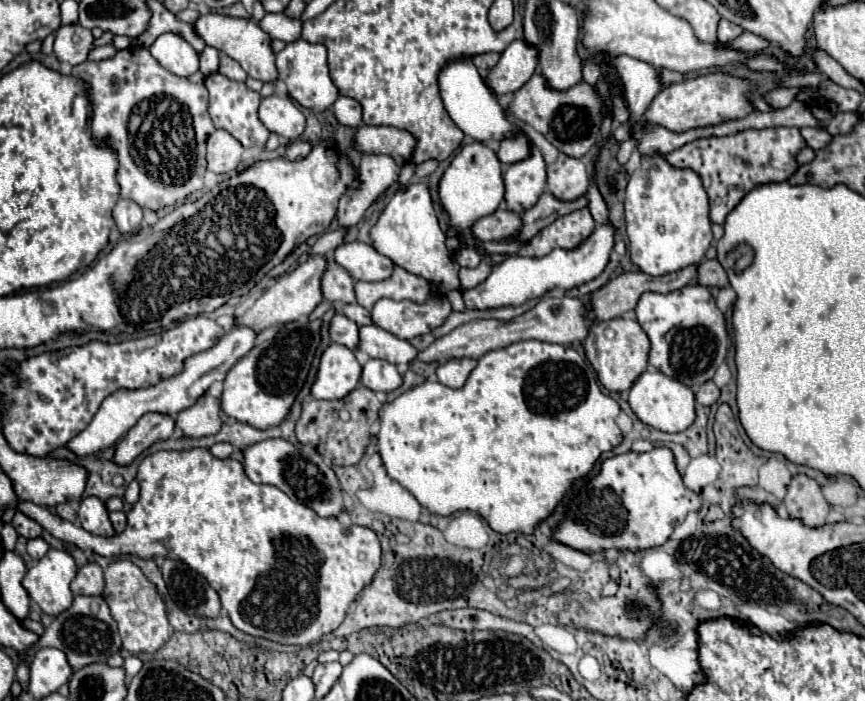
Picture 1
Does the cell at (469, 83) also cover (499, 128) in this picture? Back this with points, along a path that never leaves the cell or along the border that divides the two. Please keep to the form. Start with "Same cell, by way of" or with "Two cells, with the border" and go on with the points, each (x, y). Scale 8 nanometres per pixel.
Same cell, by way of (478, 107)

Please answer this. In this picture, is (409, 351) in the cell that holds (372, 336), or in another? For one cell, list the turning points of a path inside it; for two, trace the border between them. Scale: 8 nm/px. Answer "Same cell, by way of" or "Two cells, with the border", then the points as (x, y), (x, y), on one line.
Same cell, by way of (391, 343)

